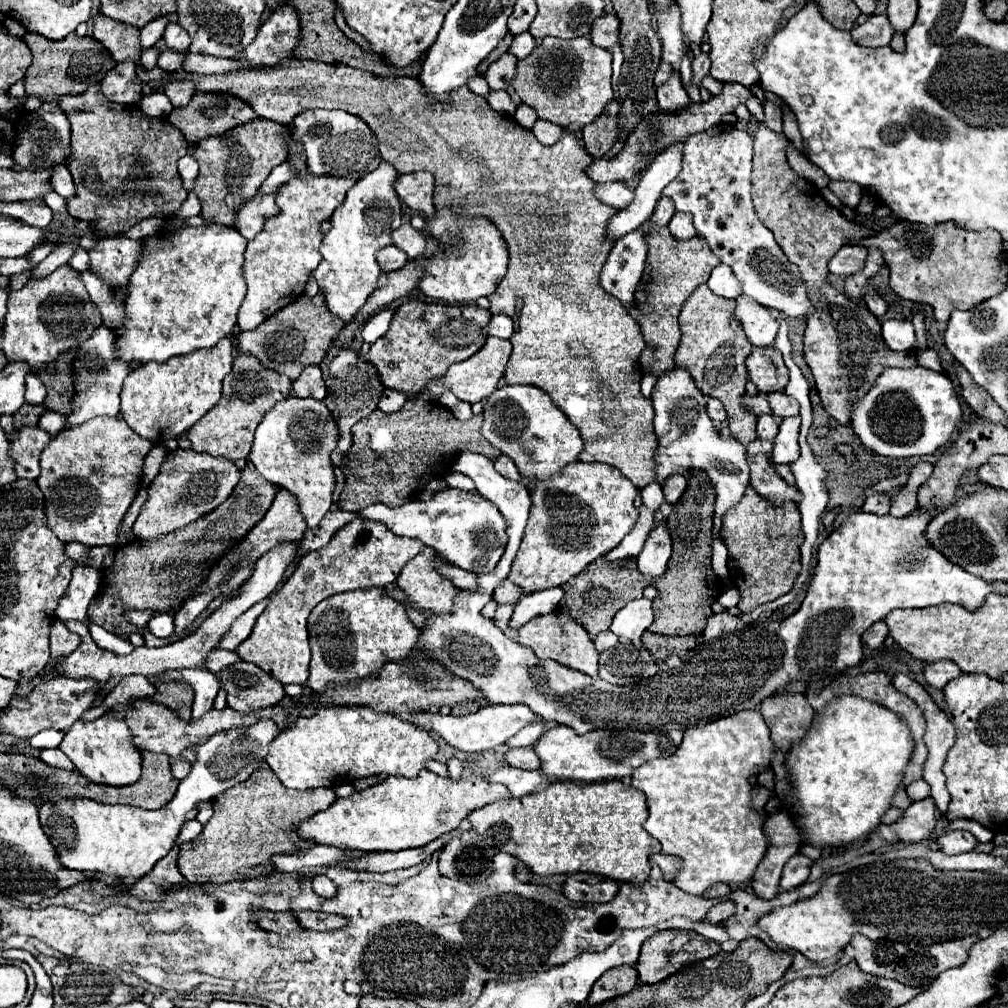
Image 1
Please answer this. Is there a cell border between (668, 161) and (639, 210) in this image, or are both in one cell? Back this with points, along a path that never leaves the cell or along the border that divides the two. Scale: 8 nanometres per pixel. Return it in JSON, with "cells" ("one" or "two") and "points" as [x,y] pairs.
{"cells":"one","points":[[653,187]]}

